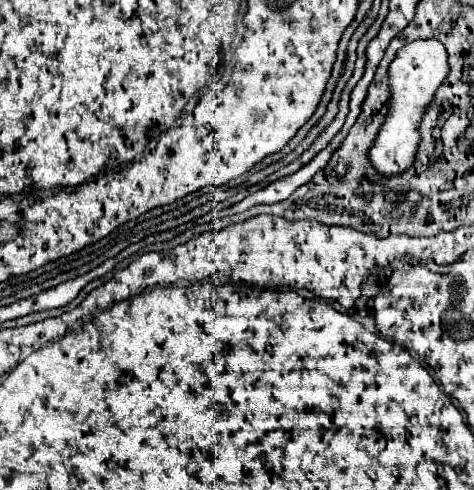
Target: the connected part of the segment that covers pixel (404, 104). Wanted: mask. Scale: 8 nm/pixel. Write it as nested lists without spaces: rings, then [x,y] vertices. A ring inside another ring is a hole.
[[[413,41],[407,43],[395,57],[389,67],[389,86],[391,97],[389,100],[389,115],[375,139],[375,147],[371,147],[371,163],[383,175],[401,173],[407,169],[415,159],[415,149],[419,143],[419,123],[423,115],[425,103],[431,103],[437,87],[449,73],[447,65],[447,51],[437,41]]]

